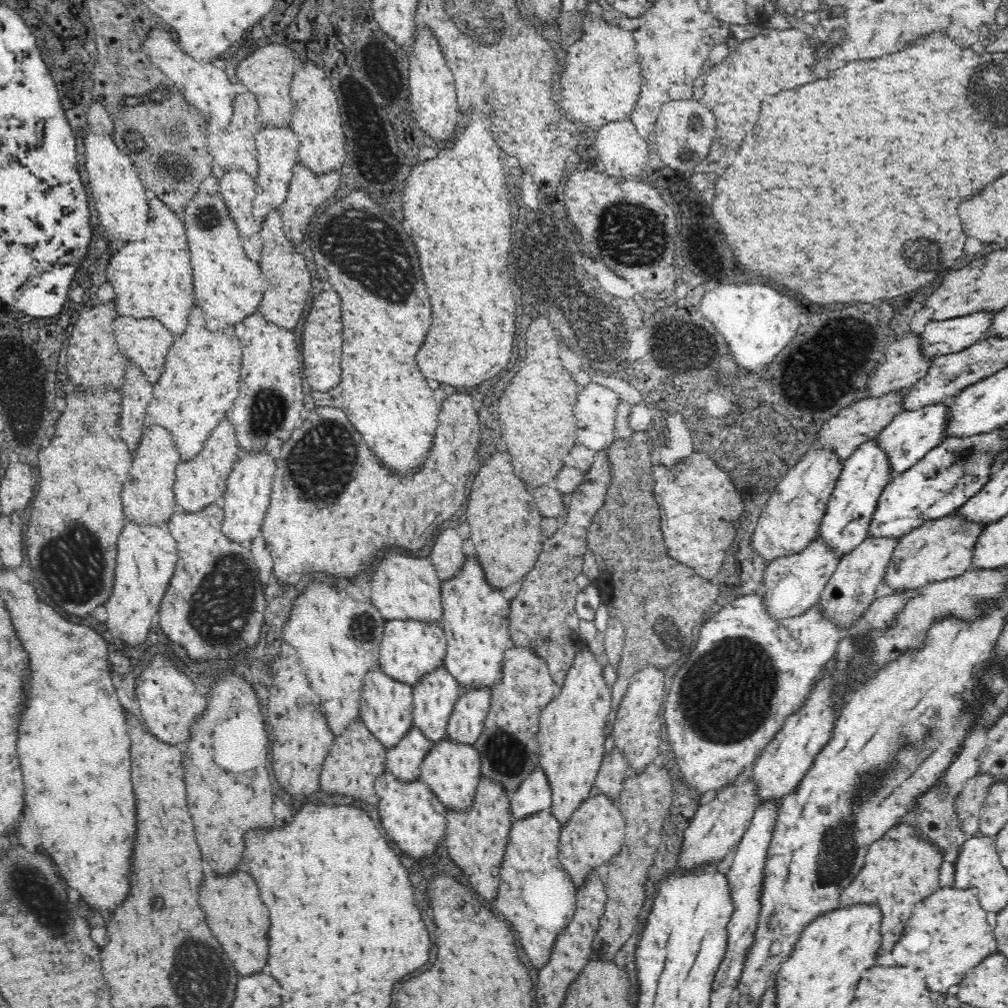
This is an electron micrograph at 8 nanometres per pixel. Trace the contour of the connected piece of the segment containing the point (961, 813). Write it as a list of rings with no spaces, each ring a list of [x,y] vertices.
[[[978,774],[966,780],[964,788],[957,794],[954,806],[962,833],[978,834],[980,809],[993,782],[989,774]]]

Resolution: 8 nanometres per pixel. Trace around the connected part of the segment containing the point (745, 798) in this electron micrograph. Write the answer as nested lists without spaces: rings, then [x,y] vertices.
[[[751,776],[742,781],[742,784],[724,786],[716,792],[713,800],[698,807],[690,826],[684,830],[682,848],[678,852],[677,871],[681,876],[698,876],[704,874],[702,868],[719,866],[720,862],[738,846],[746,829],[750,826],[755,806],[755,786]]]

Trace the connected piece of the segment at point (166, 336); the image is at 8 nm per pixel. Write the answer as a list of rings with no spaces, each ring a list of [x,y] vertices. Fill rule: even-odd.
[[[122,318],[113,320],[118,347],[128,358],[134,358],[150,382],[158,380],[164,366],[166,350],[174,342],[174,334],[158,318]]]

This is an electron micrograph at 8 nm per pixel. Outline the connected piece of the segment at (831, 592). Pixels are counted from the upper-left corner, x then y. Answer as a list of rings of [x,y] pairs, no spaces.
[[[866,538],[858,549],[838,560],[834,574],[822,591],[818,607],[821,613],[840,632],[844,633],[854,626],[862,618],[862,614],[870,606],[872,600],[876,600],[876,588],[882,582],[886,566],[892,558],[898,540],[886,540],[885,538]]]

